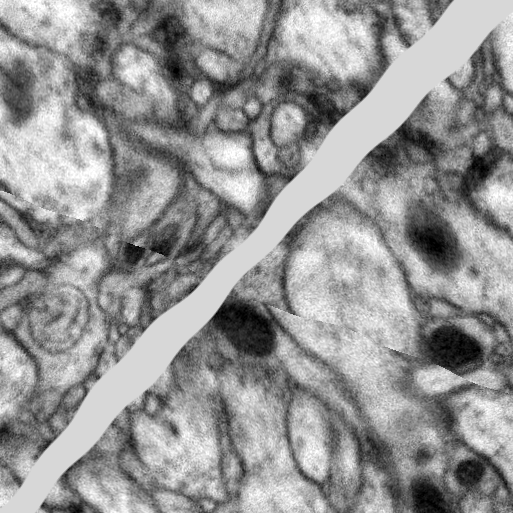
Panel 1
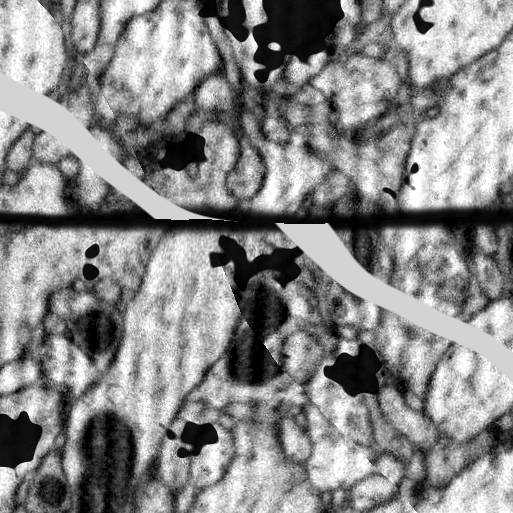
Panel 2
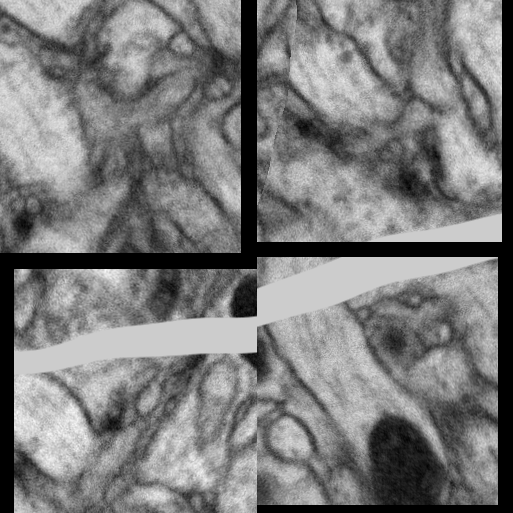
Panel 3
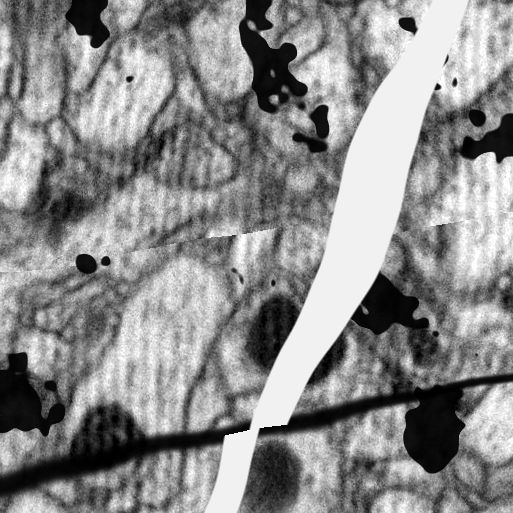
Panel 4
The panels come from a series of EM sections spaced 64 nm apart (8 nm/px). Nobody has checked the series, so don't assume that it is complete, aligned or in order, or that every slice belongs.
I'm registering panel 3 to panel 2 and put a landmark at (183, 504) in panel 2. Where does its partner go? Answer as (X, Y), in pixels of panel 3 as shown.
(324, 481)

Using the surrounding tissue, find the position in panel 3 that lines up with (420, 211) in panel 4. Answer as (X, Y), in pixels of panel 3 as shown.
(91, 133)

